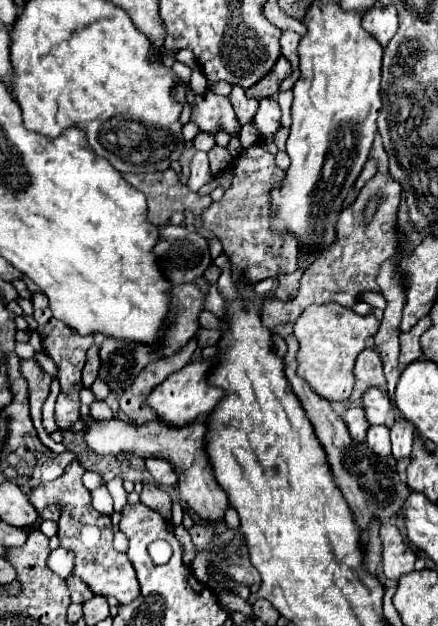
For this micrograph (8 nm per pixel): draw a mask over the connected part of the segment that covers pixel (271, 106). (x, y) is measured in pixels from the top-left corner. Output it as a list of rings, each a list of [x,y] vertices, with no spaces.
[[[265,97],[259,101],[259,109],[255,113],[255,127],[261,135],[271,135],[279,129],[279,117],[281,117],[281,109],[275,97]]]

